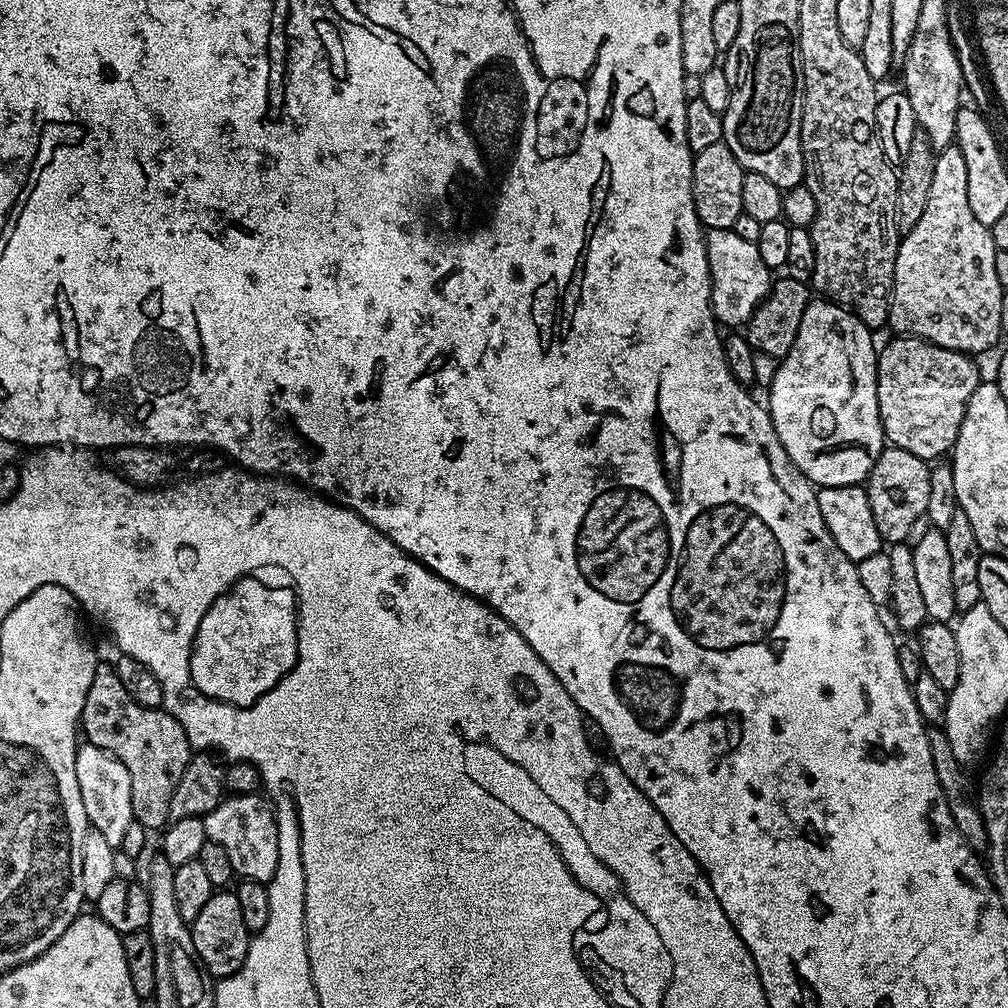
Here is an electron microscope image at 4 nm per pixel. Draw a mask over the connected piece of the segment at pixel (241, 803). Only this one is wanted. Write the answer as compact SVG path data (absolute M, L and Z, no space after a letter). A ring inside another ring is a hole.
M229 795L203 820L207 839L226 850L232 871L240 880L253 880L259 884L272 881L274 870L278 870L278 826L273 805L263 795Z

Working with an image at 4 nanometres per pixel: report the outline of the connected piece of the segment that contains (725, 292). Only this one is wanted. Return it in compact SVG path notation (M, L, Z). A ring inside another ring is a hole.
M732 228L707 229L704 233L704 245L706 262L710 268L710 302L717 325L724 327L725 324L728 330L739 329L747 325L754 310L758 310L758 306L772 288L773 269L768 268L766 262L762 262L758 246L754 242L744 241L739 234L734 234Z

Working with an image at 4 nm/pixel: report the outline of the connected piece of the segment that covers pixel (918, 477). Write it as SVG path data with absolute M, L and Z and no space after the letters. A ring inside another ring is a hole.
M891 446L885 447L884 453L874 462L874 470L870 470L866 481L866 491L870 510L874 514L874 526L878 526L878 534L885 545L903 544L913 535L912 527L919 520L925 519L930 502L930 464L929 461L910 454L910 450L902 450Z

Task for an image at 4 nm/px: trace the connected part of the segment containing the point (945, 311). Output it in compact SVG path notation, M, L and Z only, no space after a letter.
M958 147L942 148L936 153L934 183L930 186L930 199L926 201L926 214L918 218L914 230L903 233L894 262L892 301L888 304L889 329L902 336L919 336L946 350L977 354L992 348L1002 340L1002 294L1005 288L998 282L994 270L996 243L989 225L974 218L970 210L970 194L966 190L966 158Z

